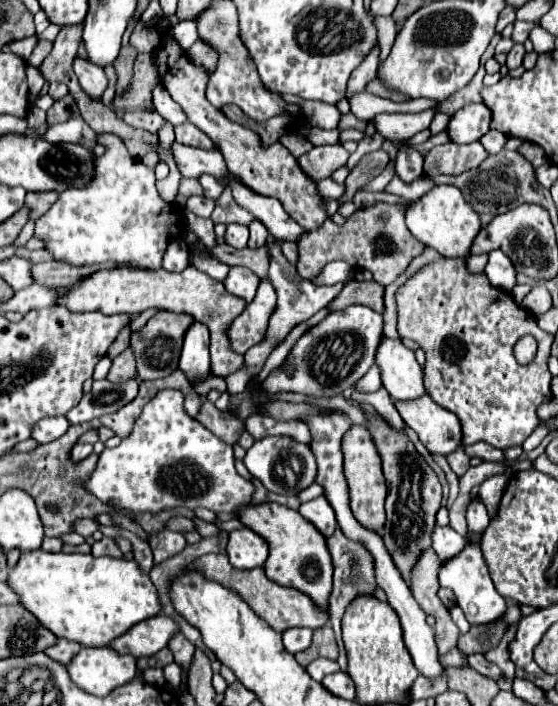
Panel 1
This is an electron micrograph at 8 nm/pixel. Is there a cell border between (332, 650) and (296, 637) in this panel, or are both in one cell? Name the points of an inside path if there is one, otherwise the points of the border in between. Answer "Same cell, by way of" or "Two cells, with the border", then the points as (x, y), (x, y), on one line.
Two cells, with the border (295, 655), (298, 652), (302, 652), (302, 650), (307, 650), (312, 645), (313, 631)

